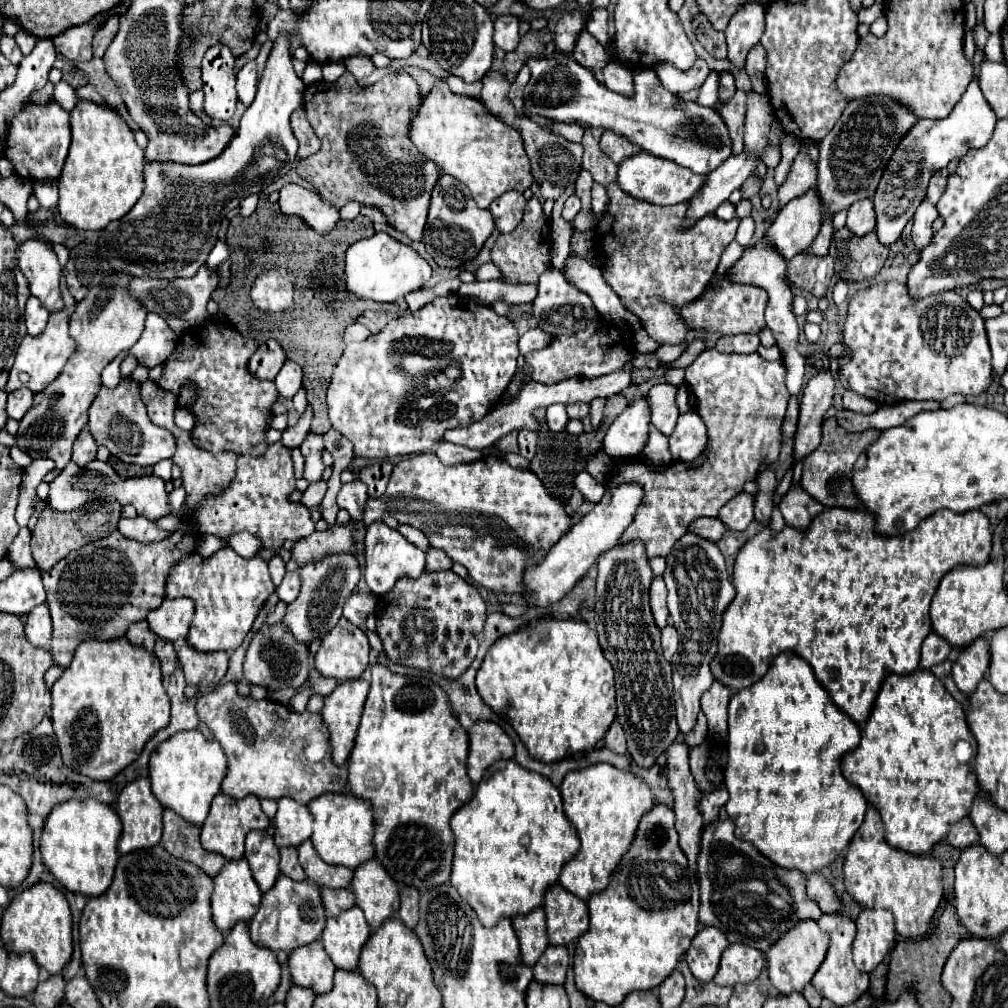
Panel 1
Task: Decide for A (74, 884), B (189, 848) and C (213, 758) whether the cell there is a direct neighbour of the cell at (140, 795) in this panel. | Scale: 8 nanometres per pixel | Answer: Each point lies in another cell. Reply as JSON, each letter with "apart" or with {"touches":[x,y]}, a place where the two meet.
{"A":{"touches":[121,829]},"B":{"touches":[162,826]},"C":{"touches":[154,794]}}

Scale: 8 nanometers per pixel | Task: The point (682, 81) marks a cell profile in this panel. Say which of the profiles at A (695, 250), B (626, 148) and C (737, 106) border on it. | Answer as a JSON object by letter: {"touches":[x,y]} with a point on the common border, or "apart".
{"A":"apart","B":"apart","C":"apart"}

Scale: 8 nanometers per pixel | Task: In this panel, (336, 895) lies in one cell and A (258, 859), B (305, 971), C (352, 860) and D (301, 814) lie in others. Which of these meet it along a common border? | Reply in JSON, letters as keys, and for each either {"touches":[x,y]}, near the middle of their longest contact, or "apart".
{"A":"apart","B":"apart","C":"apart","D":"apart"}

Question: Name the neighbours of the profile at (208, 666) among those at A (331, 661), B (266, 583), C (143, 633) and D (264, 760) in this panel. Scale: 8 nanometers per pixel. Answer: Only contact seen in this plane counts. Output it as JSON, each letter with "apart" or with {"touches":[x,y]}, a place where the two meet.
{"A":"apart","B":{"touches":[206,652]},"C":"apart","D":{"touches":[210,688]}}

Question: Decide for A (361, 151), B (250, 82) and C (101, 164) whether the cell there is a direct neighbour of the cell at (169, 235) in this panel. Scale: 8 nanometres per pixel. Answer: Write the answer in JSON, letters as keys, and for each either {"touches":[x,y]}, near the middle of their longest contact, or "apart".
{"A":{"touches":[303,96]},"B":{"touches":[255,92]},"C":{"touches":[135,203]}}

